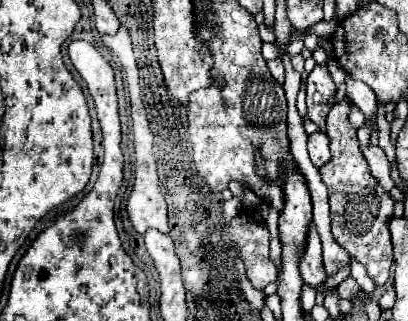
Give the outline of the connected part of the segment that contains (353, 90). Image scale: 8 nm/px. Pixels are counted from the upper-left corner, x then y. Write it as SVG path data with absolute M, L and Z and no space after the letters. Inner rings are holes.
M348 76L346 78L346 94L366 116L364 126L370 128L370 132L376 132L376 110L378 110L378 103L374 91L364 82L358 82L358 80L354 82Z

